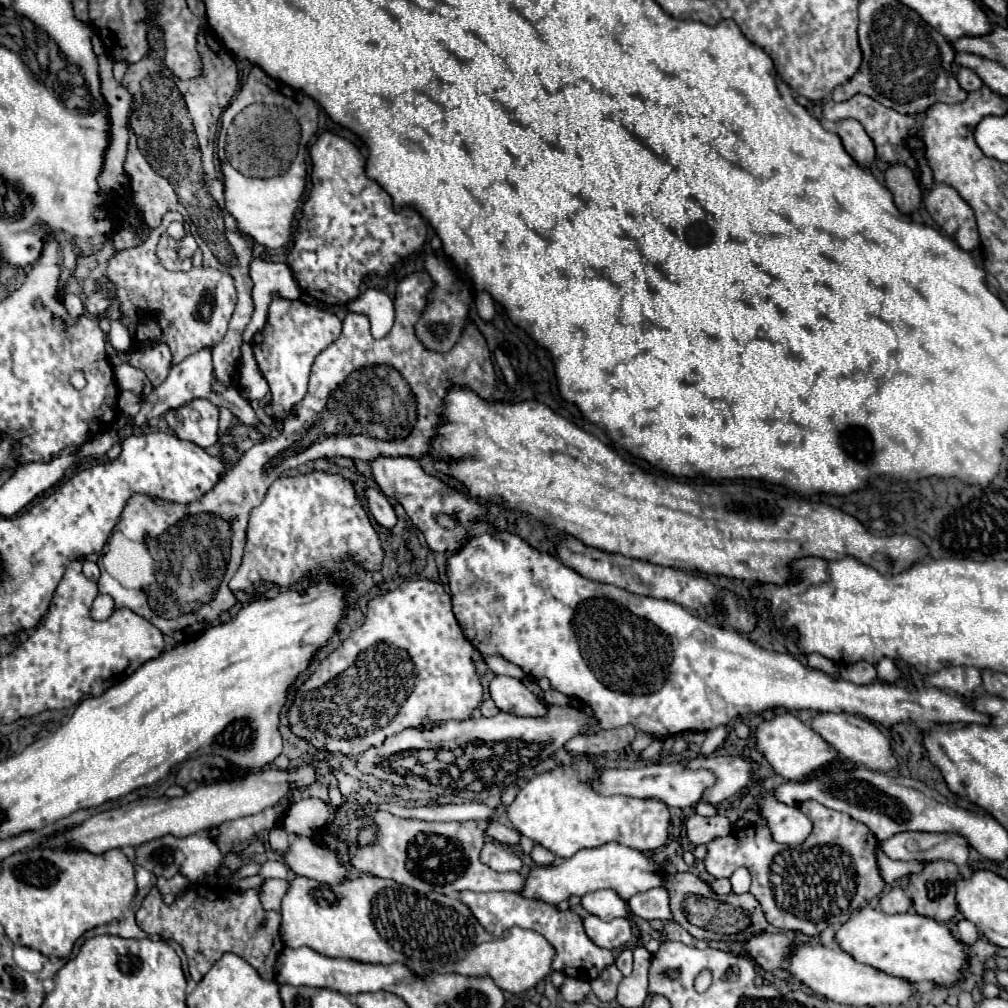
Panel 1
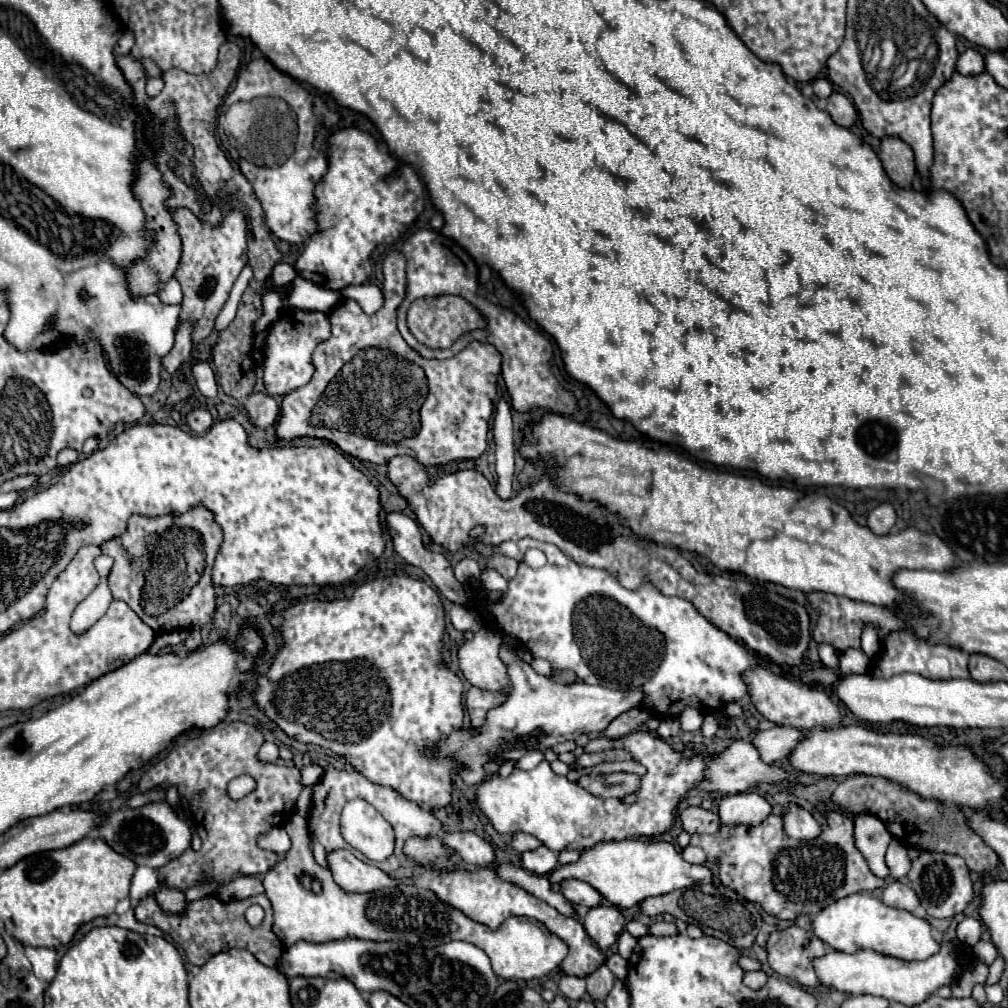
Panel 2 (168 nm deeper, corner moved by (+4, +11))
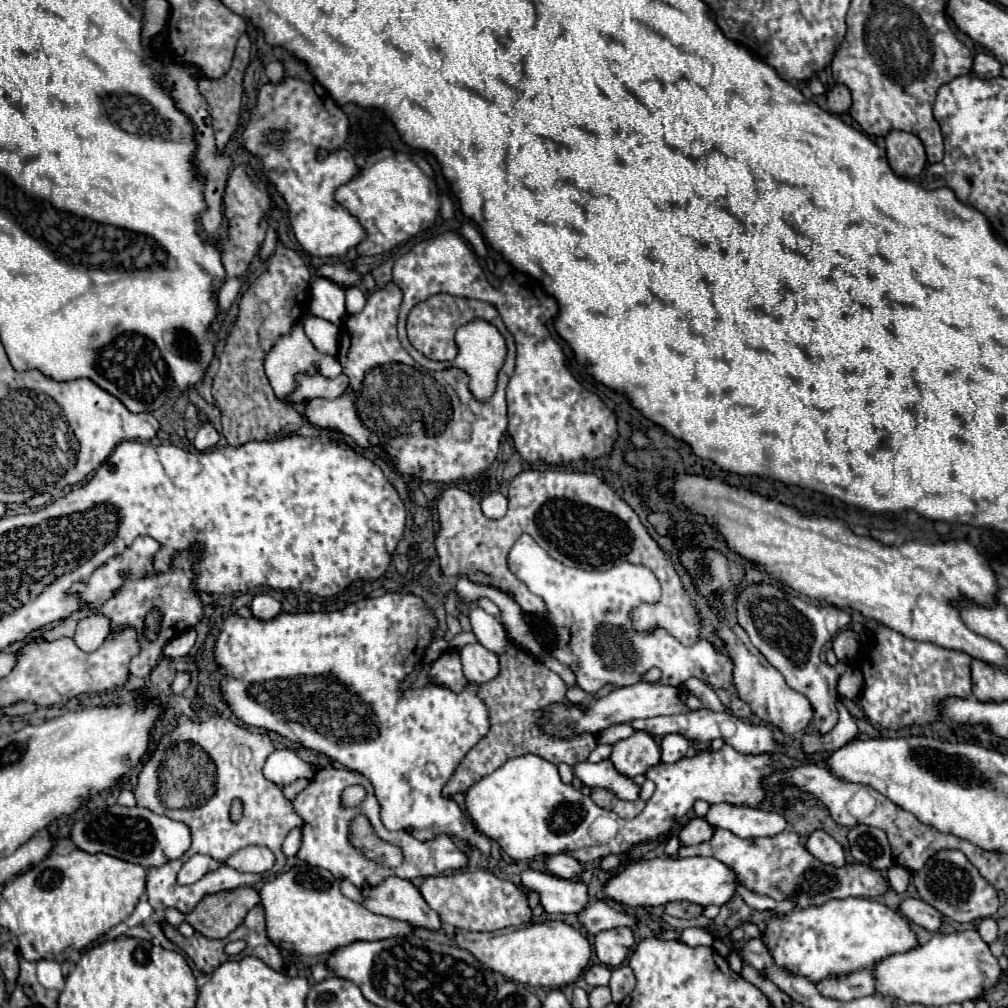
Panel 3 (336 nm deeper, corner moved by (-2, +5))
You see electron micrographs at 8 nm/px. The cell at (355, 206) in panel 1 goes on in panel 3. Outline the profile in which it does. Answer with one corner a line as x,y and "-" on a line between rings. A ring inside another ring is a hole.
382,148
366,158
362,168
362,178
352,178
342,184
336,194
336,202
344,206
366,230
366,238
350,248
346,260
340,264
322,264
316,274
332,280
342,288
358,286
362,282
362,274
352,266
358,256
374,256
384,250
392,250
398,244
408,242
416,234
428,230
438,216
438,194
434,184
434,170
418,154
392,152

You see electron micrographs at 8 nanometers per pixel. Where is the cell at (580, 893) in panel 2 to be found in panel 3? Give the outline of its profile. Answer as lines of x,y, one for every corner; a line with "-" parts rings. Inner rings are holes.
524,870
522,888
540,894
540,904
550,914
578,914
588,904
588,886
582,880
566,880
546,872

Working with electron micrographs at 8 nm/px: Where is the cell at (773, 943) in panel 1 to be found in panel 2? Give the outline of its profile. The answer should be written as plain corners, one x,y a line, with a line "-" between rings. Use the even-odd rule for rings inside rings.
788,926
786,930
782,930
782,946
780,932
770,934
766,948
768,964
774,972
798,982
800,986
816,988
818,992
830,992
830,986
824,986
812,968
812,962
824,956
828,950
820,940
808,942
808,938
810,932
798,926

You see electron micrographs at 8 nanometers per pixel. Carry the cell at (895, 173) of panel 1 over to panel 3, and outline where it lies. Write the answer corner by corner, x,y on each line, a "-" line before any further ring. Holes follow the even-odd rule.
892,130
886,136
886,156
890,168
904,178
916,178
926,166
926,154
922,142
908,132

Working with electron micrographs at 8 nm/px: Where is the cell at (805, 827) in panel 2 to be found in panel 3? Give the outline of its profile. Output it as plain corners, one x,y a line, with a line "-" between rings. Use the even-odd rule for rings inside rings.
814,830
806,840
806,848
810,854
814,854
818,860
822,860
826,864
834,864
834,866
846,864
842,846
824,830

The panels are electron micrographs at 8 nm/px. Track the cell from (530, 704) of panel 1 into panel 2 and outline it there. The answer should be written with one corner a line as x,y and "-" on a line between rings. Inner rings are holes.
482,626
472,640
466,640
458,648
458,666
472,686
490,692
502,692
508,688
510,678
498,658
500,644
500,632
492,626

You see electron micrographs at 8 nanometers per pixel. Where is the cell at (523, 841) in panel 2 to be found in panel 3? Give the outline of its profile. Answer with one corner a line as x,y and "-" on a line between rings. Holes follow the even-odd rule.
548,854
544,856
544,864
550,874
560,878
574,878
582,872
582,864
568,854

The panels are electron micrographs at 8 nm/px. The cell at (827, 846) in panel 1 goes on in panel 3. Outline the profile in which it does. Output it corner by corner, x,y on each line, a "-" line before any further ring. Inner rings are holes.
716,828
714,838
710,842
702,842
698,846
682,846
678,856
682,858
684,856
714,856
716,860
732,866
738,880
748,890
756,894
768,894
772,888
778,888
786,896
786,900
794,902
796,908
822,906
830,898
850,898
850,896
876,898
888,890
888,884
882,878
882,874
870,866
850,862
842,868
836,868
832,864
820,862
800,844
800,838
792,830
786,830
778,836
742,840
734,836
730,830

